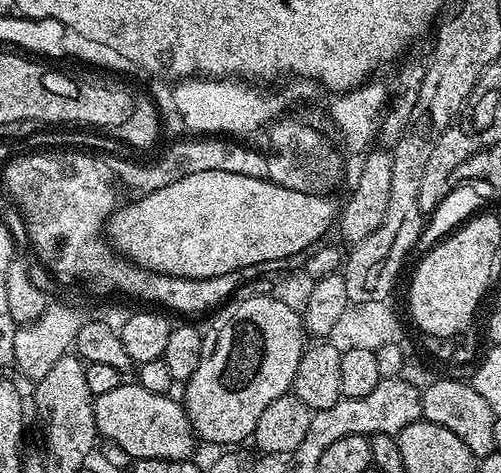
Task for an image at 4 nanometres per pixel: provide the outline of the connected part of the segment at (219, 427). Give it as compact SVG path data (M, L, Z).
M272 295L243 300L236 306L233 316L222 325L217 340L211 343L207 354L199 361L199 369L195 369L193 376L184 384L183 406L189 414L193 434L198 440L206 439L209 443L244 444L244 439L252 436L259 417L263 417L263 409L267 409L271 401L290 394L295 369L299 369L299 361L307 346L302 312L283 305Z

